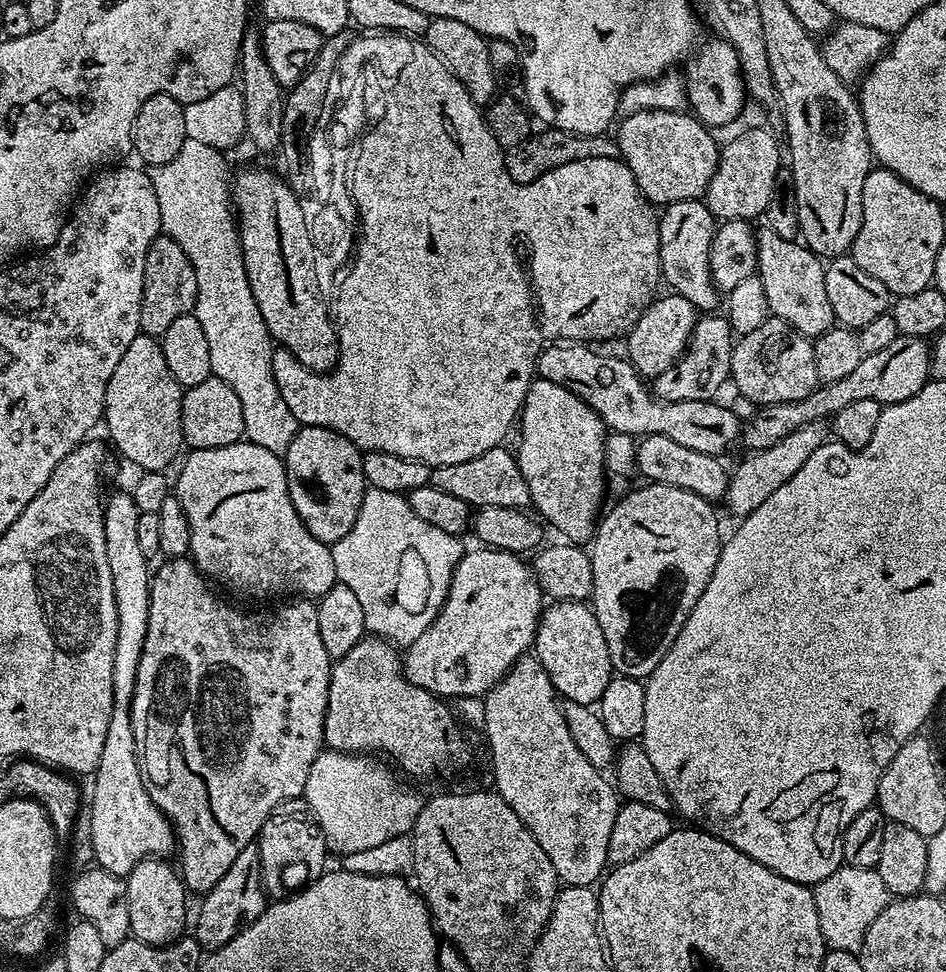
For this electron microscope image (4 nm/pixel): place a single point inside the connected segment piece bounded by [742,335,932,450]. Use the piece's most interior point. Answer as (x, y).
(889, 376)

